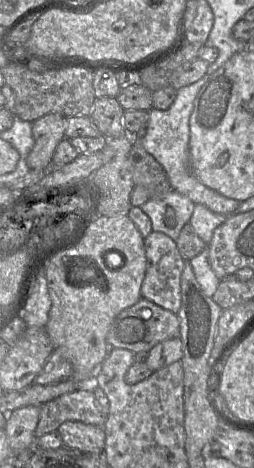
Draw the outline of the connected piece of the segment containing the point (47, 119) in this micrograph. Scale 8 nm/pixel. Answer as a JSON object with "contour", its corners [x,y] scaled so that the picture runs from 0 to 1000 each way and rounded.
{"contour":[[[209,241],[185,244],[126,261],[134,314],[102,340],[118,363],[154,363],[197,357],[209,329],[240,299],[256,295],[256,250]]]}

